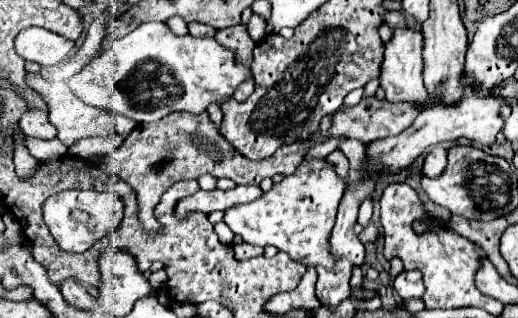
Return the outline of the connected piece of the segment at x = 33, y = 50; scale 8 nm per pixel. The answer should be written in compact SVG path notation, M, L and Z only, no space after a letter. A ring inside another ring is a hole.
M28 27L16 37L18 55L22 55L26 61L36 61L40 65L56 65L64 61L72 47L74 41L38 27Z

